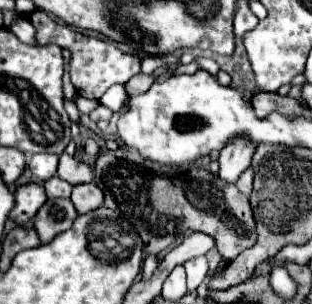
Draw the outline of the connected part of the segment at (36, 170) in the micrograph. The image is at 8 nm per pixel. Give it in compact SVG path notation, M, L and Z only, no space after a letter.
M36 154L36 156L32 156L28 168L32 170L34 176L38 176L44 182L44 180L48 180L56 174L58 156L54 156L54 154Z

